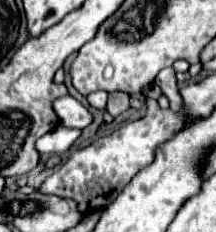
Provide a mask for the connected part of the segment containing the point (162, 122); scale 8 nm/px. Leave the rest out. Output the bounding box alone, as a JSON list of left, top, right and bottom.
[39,100,183,212]

